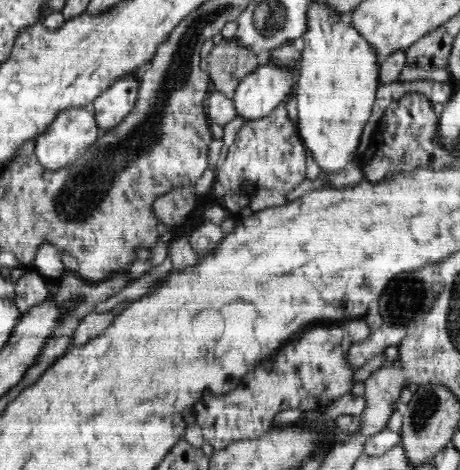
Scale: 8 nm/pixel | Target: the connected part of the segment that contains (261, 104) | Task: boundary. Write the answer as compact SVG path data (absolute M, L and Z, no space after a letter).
M261 63L236 86L233 104L237 116L261 119L287 99L296 85L298 71L290 71L276 63Z

